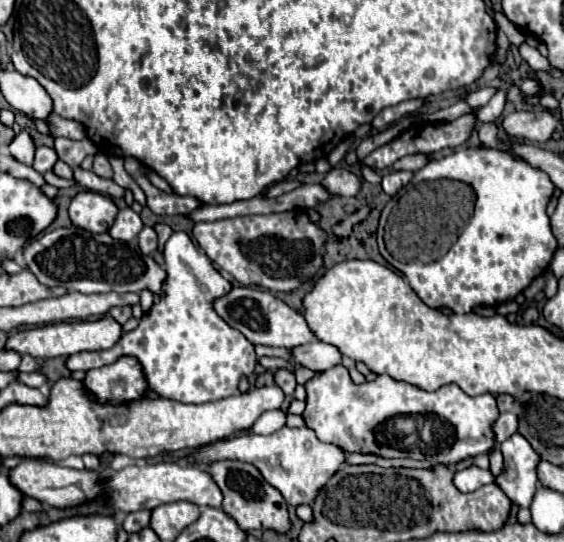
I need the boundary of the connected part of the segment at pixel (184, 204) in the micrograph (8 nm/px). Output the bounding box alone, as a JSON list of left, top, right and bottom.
[138,175,202,215]

